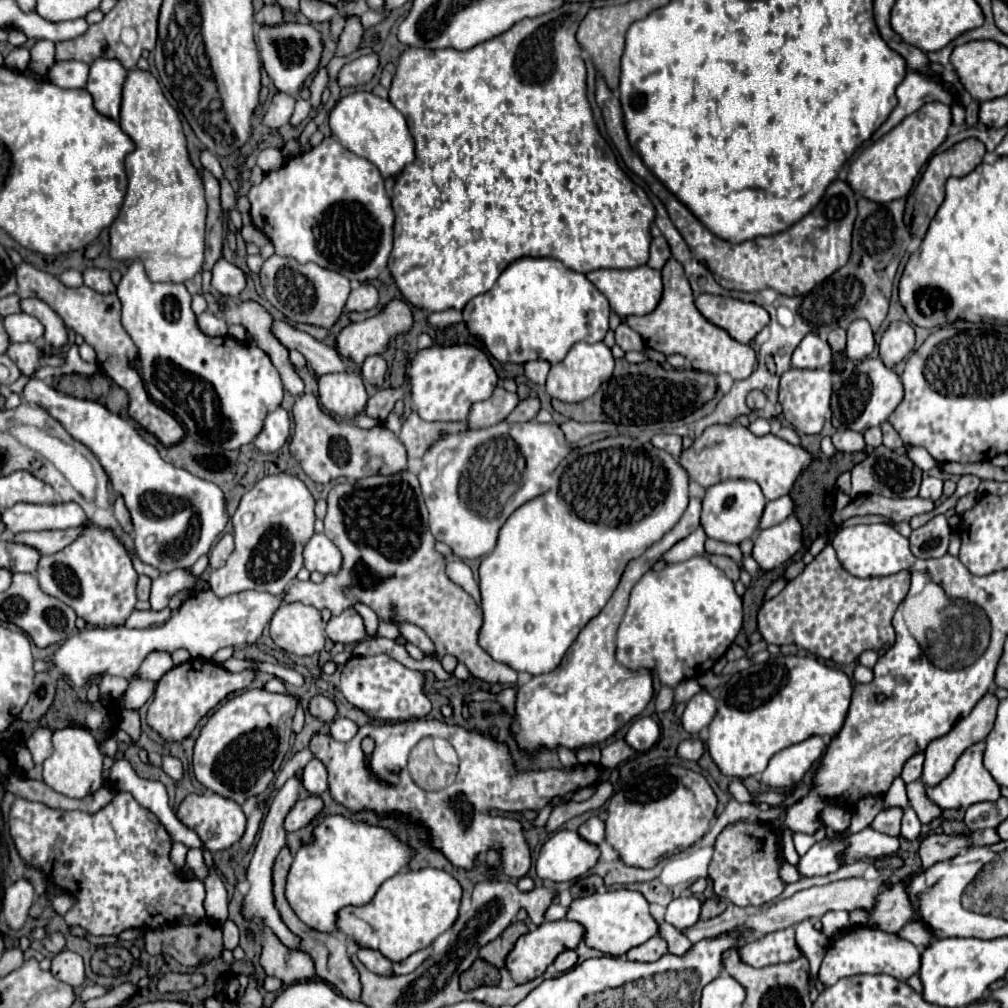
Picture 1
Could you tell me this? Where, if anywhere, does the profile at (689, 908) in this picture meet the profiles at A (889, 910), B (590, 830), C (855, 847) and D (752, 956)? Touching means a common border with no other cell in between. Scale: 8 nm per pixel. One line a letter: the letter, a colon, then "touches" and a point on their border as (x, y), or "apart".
A: apart
B: apart
C: apart
D: apart

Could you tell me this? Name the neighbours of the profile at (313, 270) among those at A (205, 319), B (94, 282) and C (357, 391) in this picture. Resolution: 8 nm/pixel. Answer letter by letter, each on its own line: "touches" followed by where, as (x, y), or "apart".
A: apart
B: apart
C: apart

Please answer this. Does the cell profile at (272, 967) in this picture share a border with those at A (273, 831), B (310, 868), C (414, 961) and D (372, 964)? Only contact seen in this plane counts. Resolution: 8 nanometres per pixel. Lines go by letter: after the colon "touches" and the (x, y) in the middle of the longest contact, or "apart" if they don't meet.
A: touches (279, 938)
B: apart
C: apart
D: apart

